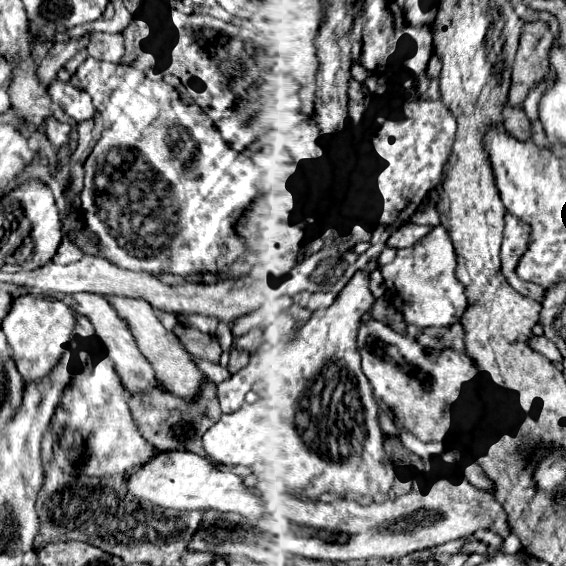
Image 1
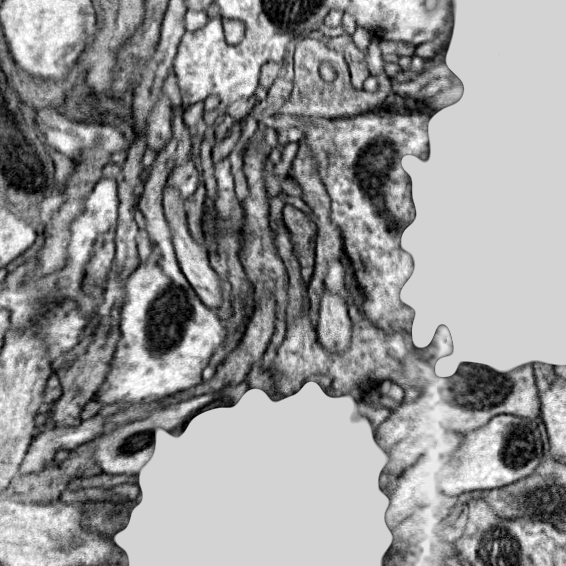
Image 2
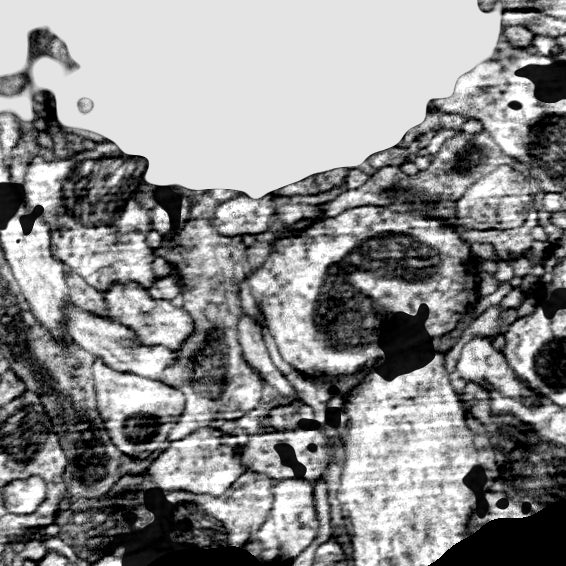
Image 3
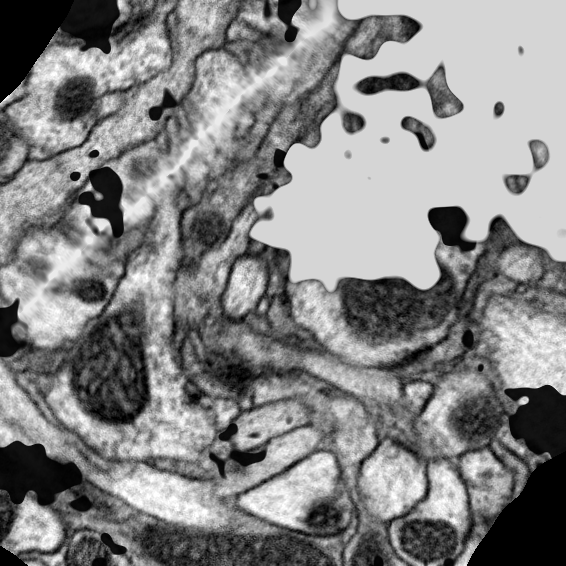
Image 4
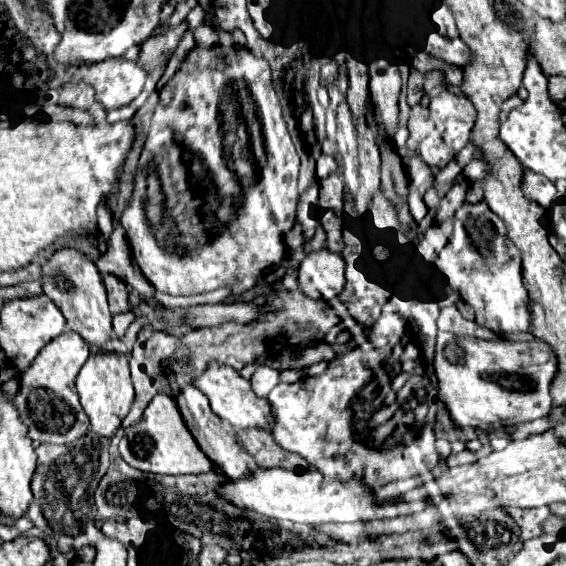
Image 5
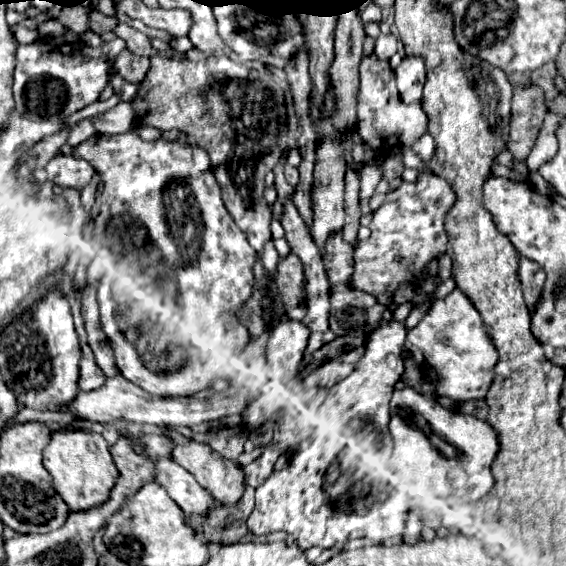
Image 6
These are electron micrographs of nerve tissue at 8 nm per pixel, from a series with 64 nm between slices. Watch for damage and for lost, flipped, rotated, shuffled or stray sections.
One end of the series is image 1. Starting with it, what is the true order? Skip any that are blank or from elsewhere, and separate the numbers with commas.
1, 6, 4, 5, 3, 2

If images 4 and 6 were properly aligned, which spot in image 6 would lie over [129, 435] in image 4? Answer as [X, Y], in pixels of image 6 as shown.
[318, 516]

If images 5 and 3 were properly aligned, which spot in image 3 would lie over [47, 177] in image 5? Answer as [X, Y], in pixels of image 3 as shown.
[413, 437]

